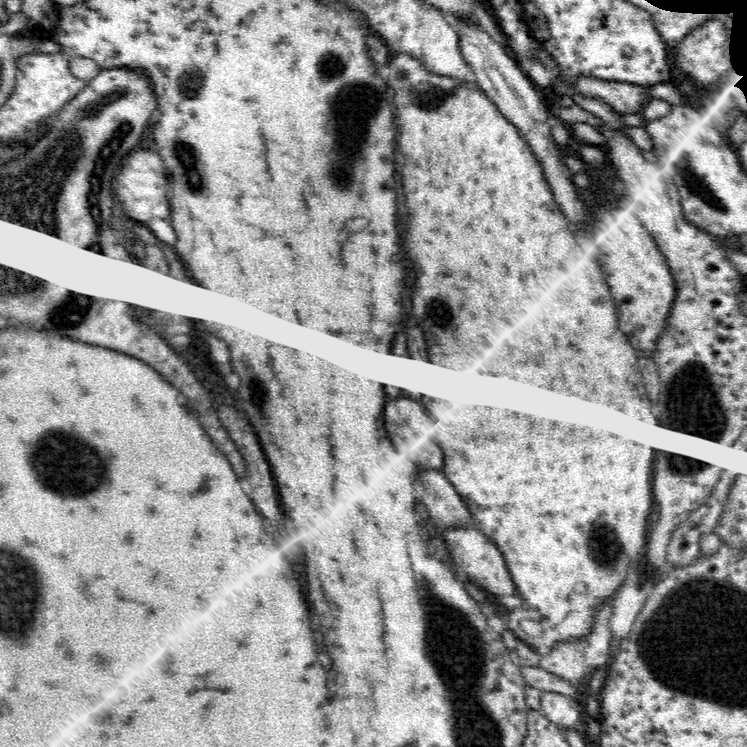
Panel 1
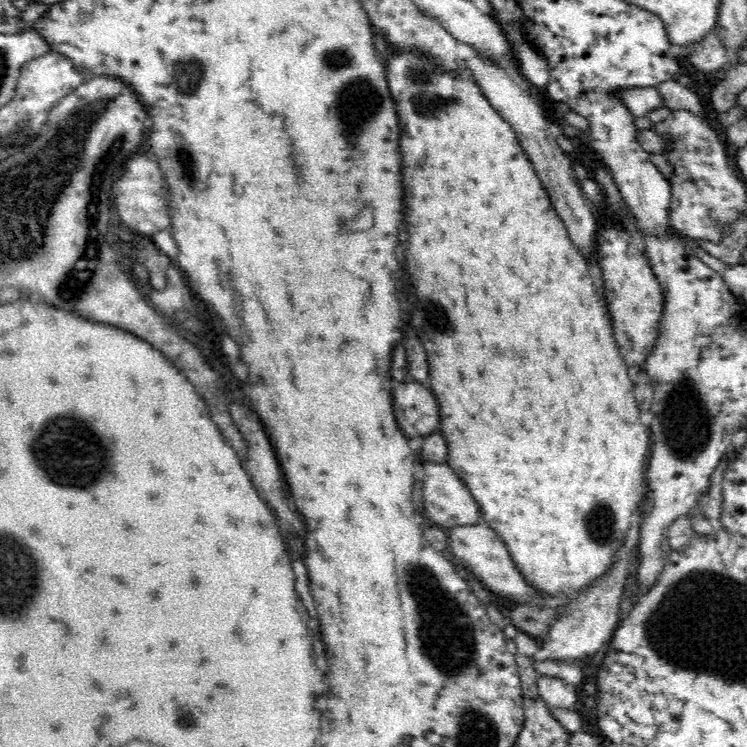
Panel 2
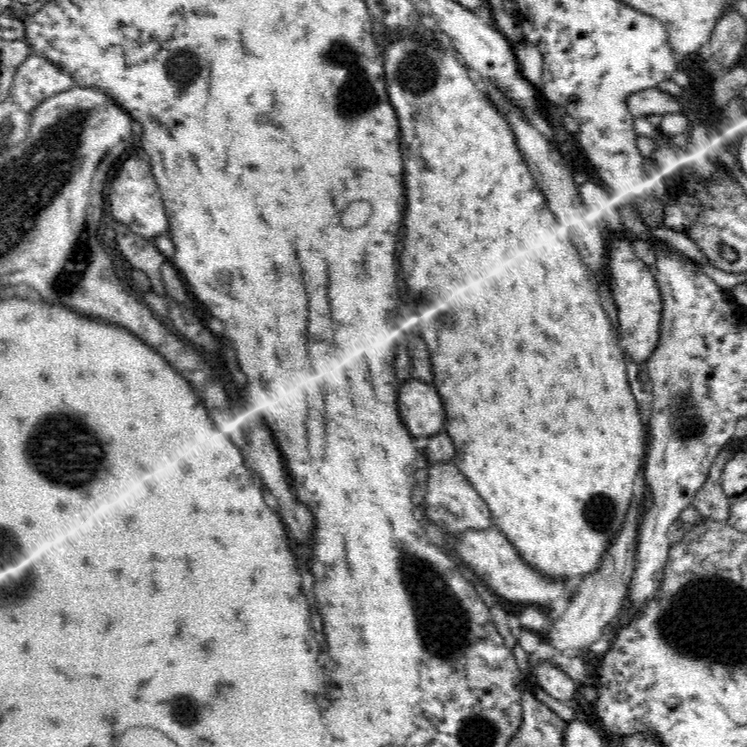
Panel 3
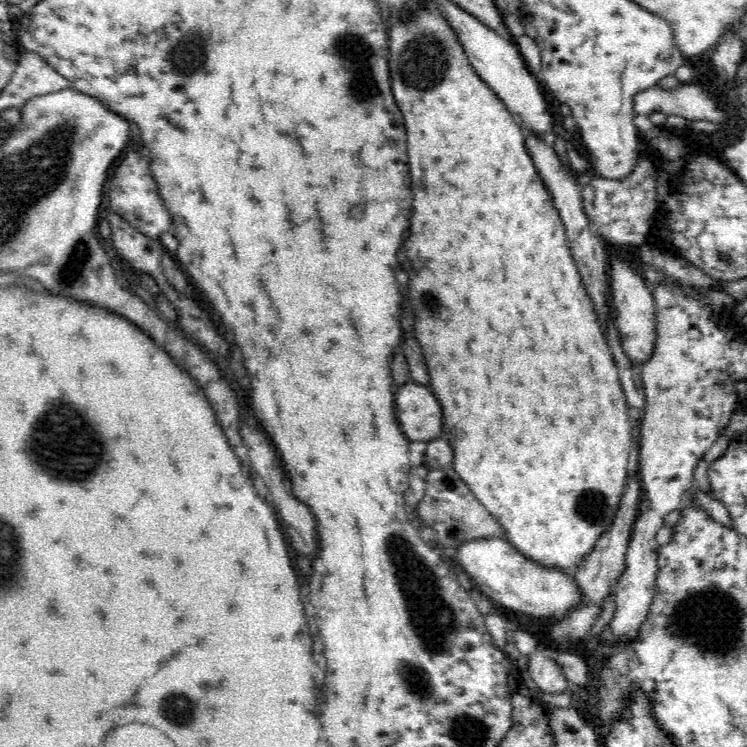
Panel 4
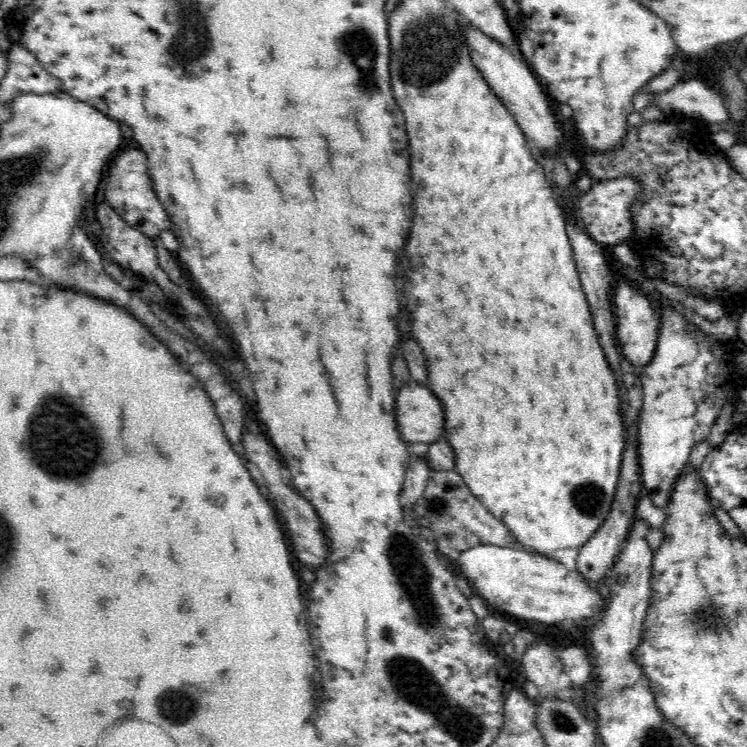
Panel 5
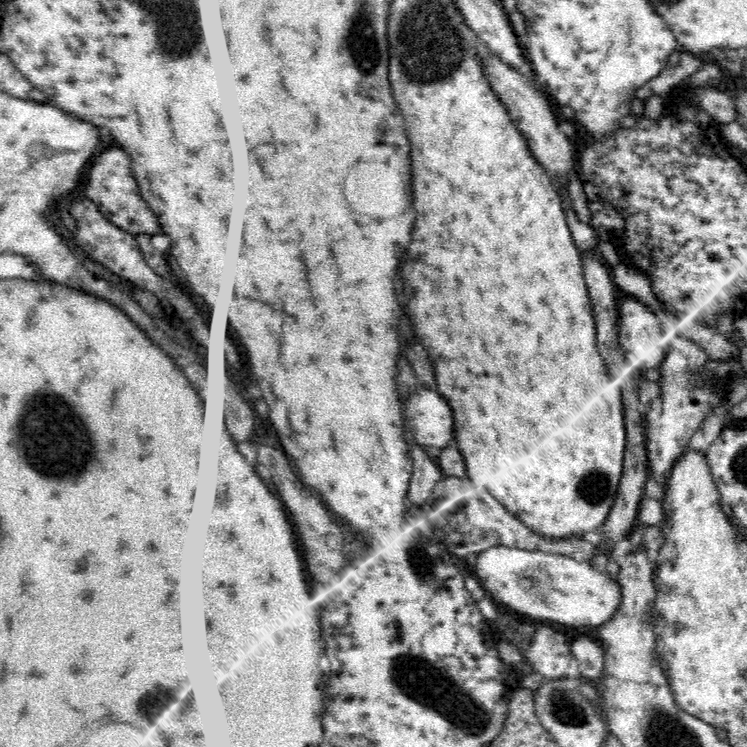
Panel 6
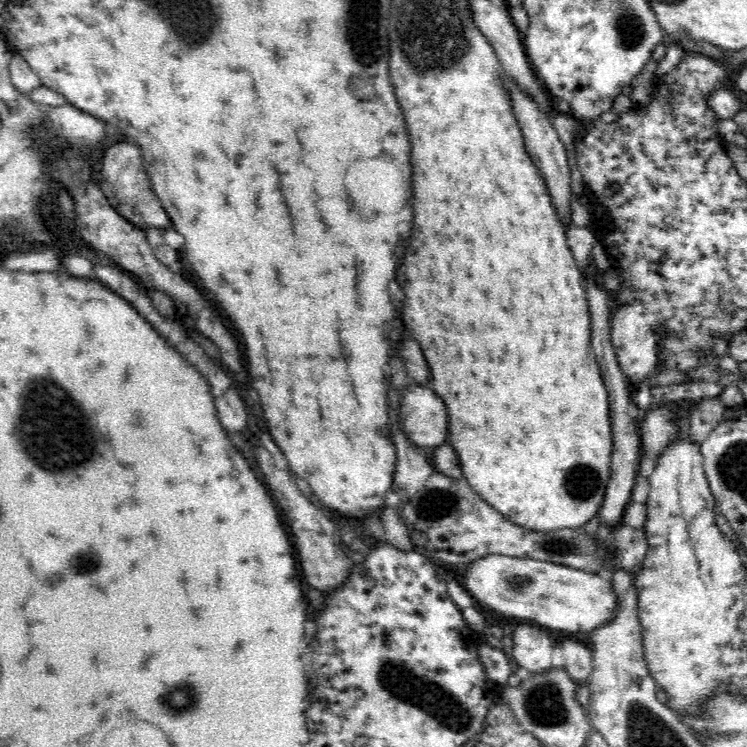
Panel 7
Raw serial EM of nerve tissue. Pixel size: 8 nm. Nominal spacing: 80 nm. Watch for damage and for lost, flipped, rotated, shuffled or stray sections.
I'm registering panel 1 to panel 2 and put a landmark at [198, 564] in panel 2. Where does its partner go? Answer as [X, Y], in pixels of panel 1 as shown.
[193, 573]

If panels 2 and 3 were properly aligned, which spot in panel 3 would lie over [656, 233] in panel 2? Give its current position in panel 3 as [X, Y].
[660, 231]

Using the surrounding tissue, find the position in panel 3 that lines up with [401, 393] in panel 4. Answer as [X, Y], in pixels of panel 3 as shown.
[405, 391]

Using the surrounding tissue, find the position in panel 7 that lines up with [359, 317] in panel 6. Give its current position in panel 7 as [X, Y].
[355, 314]

